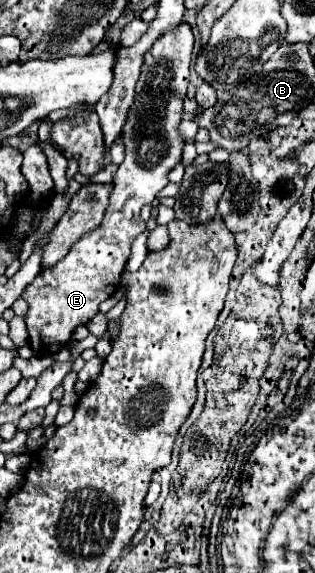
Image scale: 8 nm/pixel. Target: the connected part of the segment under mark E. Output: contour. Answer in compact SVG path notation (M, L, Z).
M179 22L169 30L169 34L157 38L151 50L147 50L135 90L135 102L129 108L127 122L121 132L125 160L115 172L111 204L101 226L85 234L71 252L61 258L61 262L51 266L51 270L41 270L23 292L23 298L29 304L25 324L33 354L49 356L59 352L69 344L73 330L79 324L87 324L99 312L99 304L119 290L121 274L131 254L131 244L141 232L145 232L141 208L159 196L159 192L169 184L167 174L181 160L185 140L179 134L179 122L189 86L193 48L195 36L191 26L187 22Z

